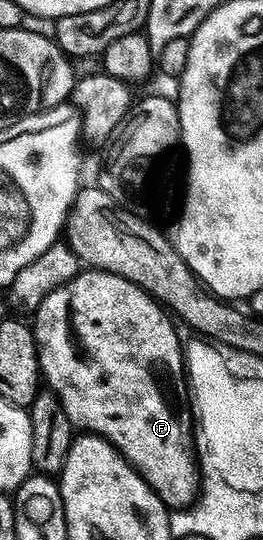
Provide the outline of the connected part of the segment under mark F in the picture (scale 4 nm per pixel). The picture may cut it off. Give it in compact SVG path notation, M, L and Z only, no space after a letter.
M84 268L76 277L69 280L66 286L59 286L57 290L50 292L50 296L46 296L46 300L42 300L42 304L35 310L34 318L36 318L34 333L36 335L36 348L40 356L40 373L47 389L55 394L56 399L62 404L62 408L73 427L102 437L111 446L116 447L117 452L147 480L148 487L164 501L165 506L169 508L191 507L197 501L202 490L200 463L194 445L194 411L190 405L190 391L184 369L182 341L180 342L179 336L176 335L176 330L172 327L173 319L166 313L165 307L151 294L141 290L140 287L135 286L133 282L122 276L110 274L107 270Z

